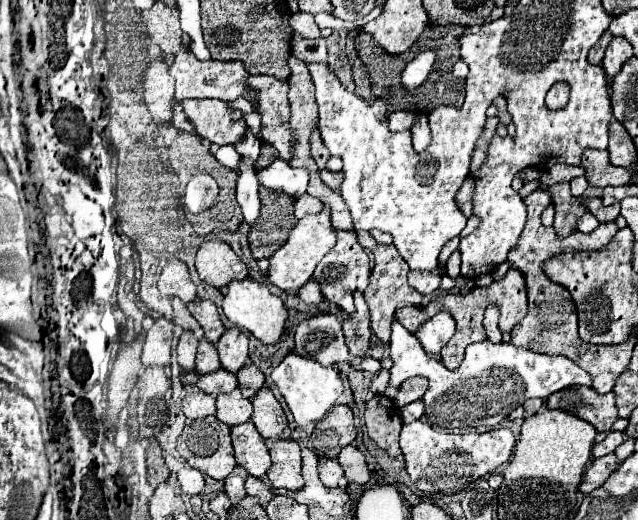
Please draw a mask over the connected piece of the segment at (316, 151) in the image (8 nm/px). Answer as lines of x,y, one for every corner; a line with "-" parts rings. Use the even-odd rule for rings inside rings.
314,131
314,133
312,133
312,137
310,137
310,151
312,151
314,161
316,161
316,163
318,163
318,167
322,169
322,167
326,165
328,157
330,157
330,153
328,153
326,145
322,145
322,139
320,139
320,133
318,133
318,131

